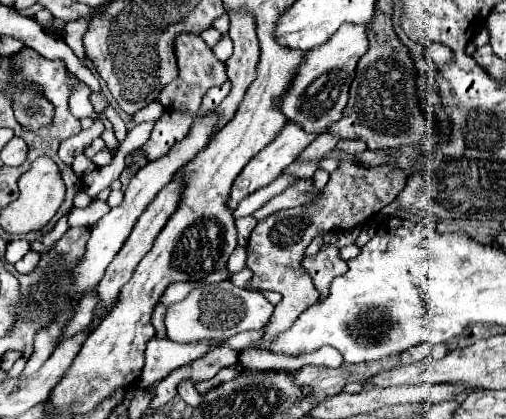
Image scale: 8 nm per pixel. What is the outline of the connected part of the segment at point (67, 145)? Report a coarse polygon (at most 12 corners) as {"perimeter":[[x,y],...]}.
{"perimeter":[[103,123],[61,141],[59,159],[71,167],[75,157],[101,137]]}

